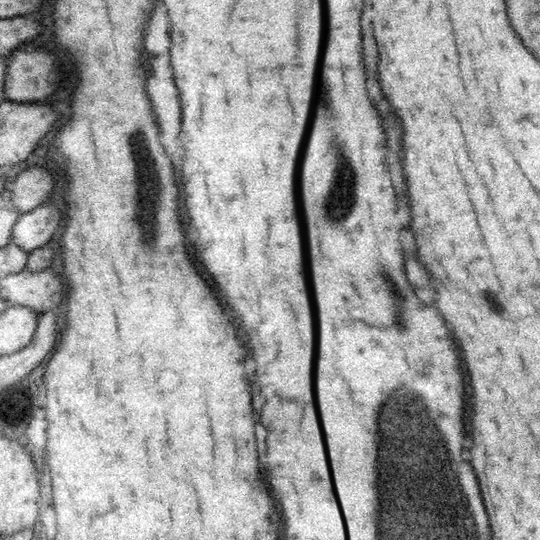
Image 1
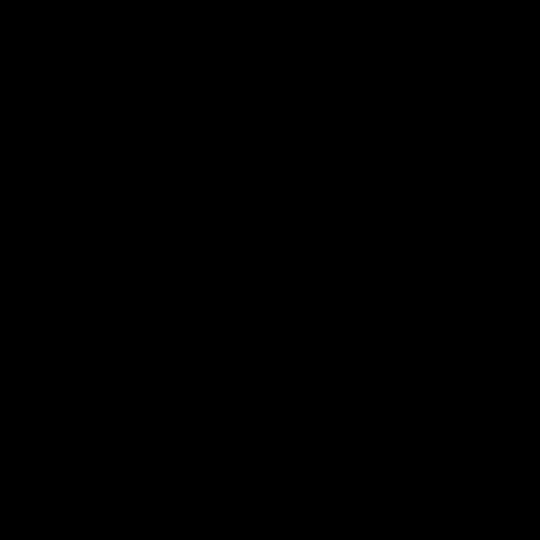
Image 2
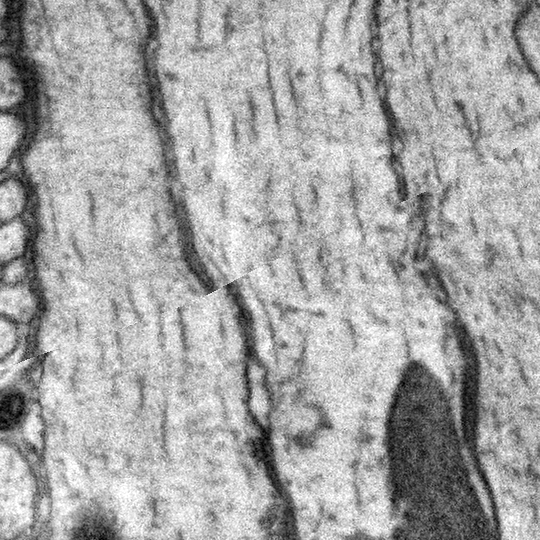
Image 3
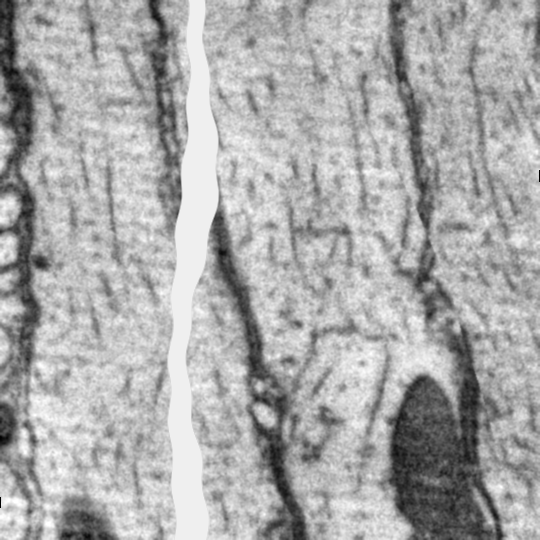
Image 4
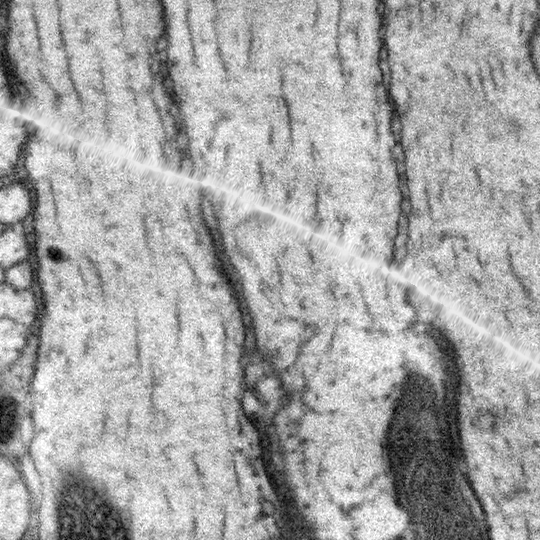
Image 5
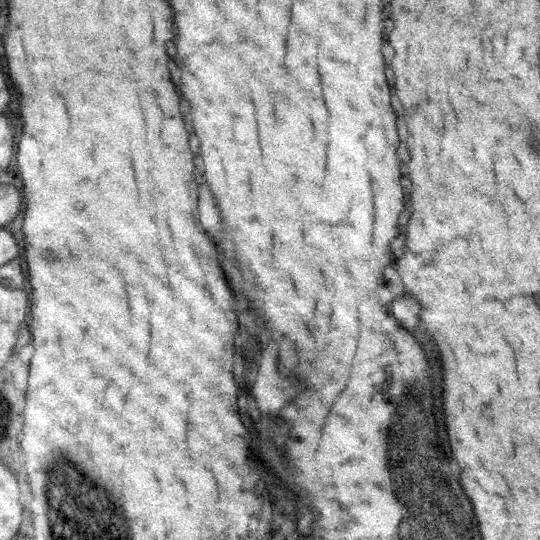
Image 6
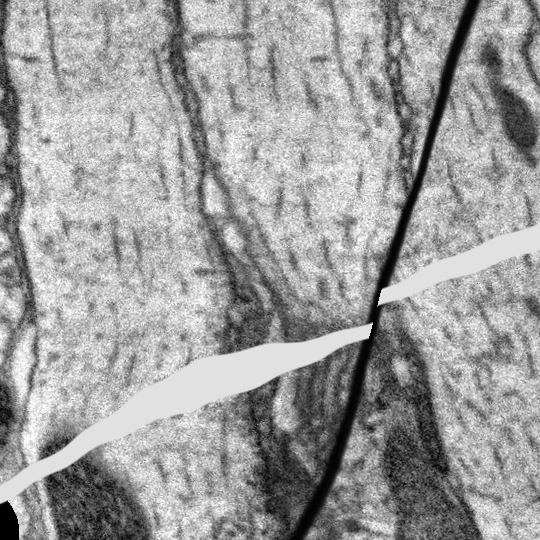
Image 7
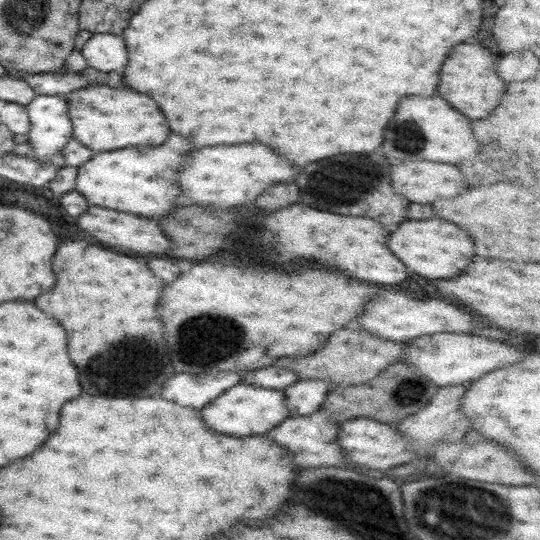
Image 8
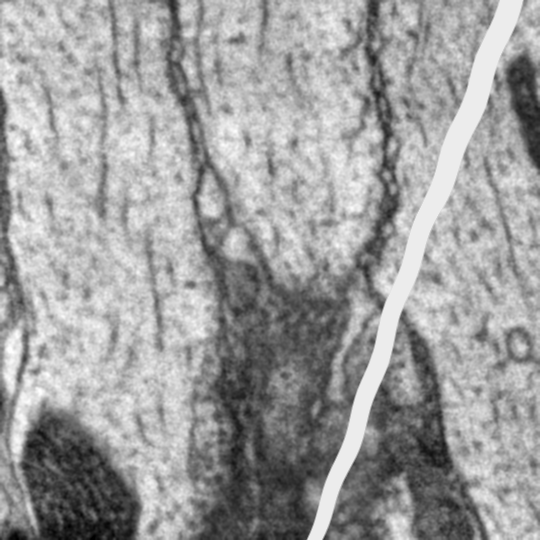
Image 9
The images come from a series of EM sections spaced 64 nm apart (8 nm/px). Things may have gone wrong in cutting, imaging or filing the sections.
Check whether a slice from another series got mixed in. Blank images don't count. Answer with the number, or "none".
8

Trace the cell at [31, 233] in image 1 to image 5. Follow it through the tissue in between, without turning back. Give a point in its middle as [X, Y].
[11, 247]

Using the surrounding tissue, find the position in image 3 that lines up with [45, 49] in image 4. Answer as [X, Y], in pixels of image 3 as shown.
[45, 43]

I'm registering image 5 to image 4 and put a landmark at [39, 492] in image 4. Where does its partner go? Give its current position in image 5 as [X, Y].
[42, 484]

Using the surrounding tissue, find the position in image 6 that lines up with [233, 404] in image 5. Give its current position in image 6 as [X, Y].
[228, 402]

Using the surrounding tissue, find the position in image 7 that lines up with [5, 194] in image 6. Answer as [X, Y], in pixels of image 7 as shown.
[3, 184]

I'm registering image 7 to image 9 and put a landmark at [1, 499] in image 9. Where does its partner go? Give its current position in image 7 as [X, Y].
[20, 511]

